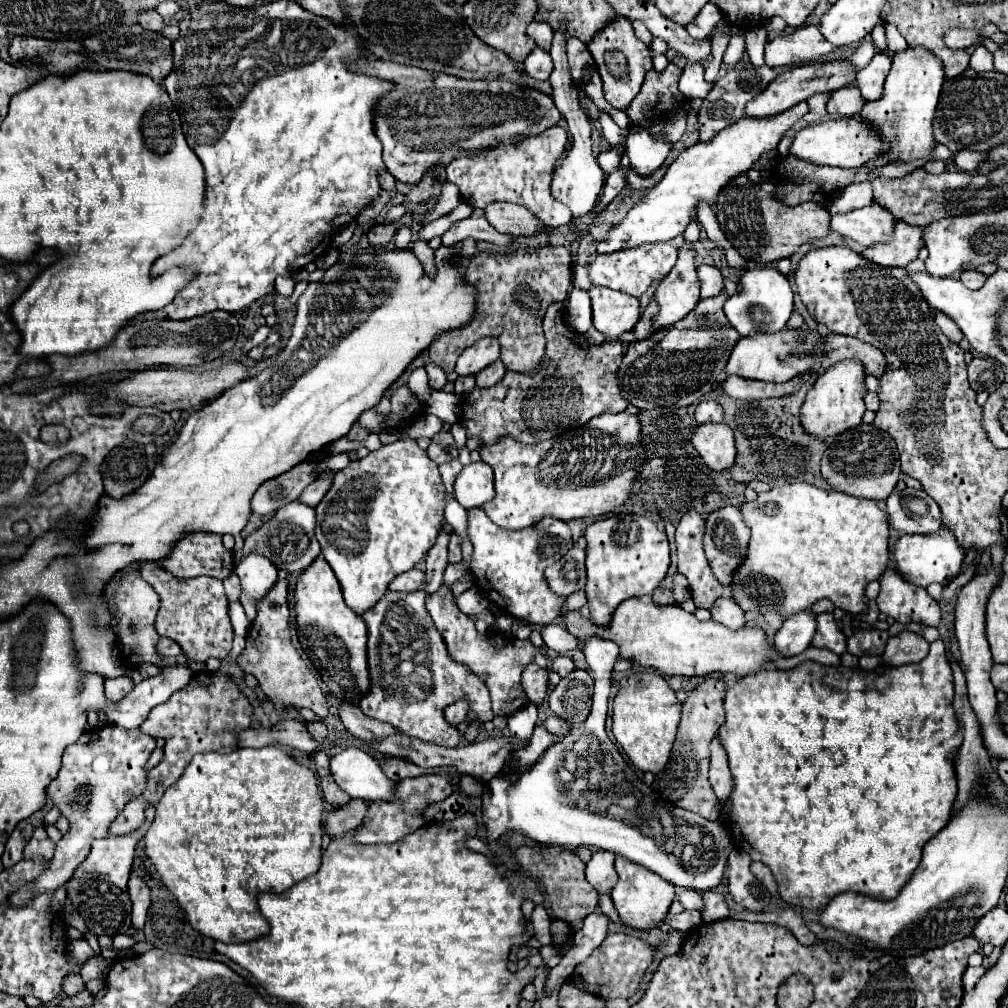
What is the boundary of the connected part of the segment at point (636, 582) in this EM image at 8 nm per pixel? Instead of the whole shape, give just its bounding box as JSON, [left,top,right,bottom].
[586,514,670,626]

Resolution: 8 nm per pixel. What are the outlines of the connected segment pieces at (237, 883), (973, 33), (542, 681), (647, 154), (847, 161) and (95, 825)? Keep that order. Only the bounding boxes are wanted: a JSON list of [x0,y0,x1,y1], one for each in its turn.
[[144,746,322,942],[944,28,984,50],[522,664,548,706],[626,128,672,176],[790,118,888,168],[8,724,156,904]]

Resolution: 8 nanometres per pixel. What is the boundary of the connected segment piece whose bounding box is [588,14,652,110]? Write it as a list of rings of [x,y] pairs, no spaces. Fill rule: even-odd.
[[[616,14],[616,22],[610,22],[608,26],[604,26],[604,30],[600,30],[600,34],[596,34],[596,38],[592,38],[592,42],[588,42],[588,50],[594,56],[598,72],[602,76],[606,100],[614,108],[624,110],[636,98],[646,72],[652,68],[652,58],[650,58],[646,44],[636,38],[630,20]]]

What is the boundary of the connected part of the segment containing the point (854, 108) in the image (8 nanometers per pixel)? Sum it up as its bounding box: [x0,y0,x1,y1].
[826,86,864,116]

